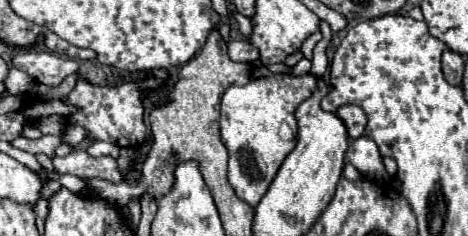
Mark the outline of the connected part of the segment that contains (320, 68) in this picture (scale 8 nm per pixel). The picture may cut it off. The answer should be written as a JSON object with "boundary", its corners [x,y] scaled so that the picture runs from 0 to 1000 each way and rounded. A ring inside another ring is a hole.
{"boundary":[[[686,89],[686,140],[690,140],[690,165],[673,191],[669,275],[665,275],[665,301],[660,301],[660,309],[673,318],[673,326],[690,326],[694,301],[699,301],[699,233],[694,233],[694,208],[699,208],[699,191],[703,191],[703,174],[707,174],[712,131],[699,123],[699,97]]]}

